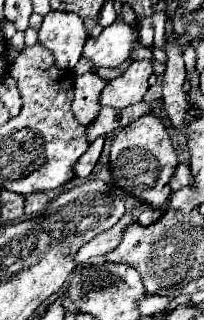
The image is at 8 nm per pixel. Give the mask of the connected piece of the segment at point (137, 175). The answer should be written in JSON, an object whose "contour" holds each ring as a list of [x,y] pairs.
{"contour":[[[144,115],[124,127],[112,143],[110,149],[110,169],[116,185],[134,195],[136,199],[146,201],[152,207],[164,207],[170,197],[170,177],[178,165],[176,151],[172,147],[166,125],[156,115]]]}

